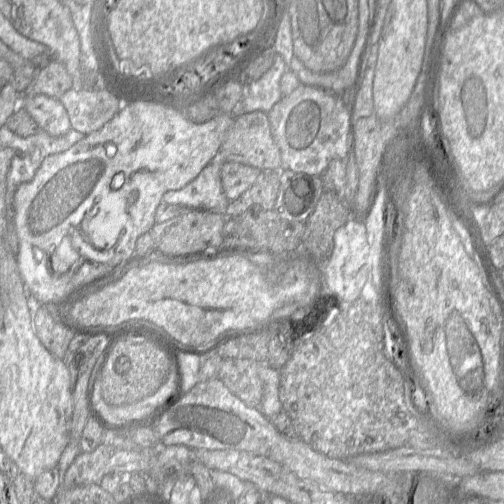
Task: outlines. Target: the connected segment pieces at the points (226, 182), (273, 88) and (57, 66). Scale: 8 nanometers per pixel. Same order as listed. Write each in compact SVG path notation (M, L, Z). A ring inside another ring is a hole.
M224 161L221 167L222 188L229 201L237 199L257 180L261 170L238 162Z
M275 52L271 68L258 80L245 87L245 94L238 103L235 116L261 111L268 113L282 99L280 80L287 68L282 56Z
M52 60L46 67L36 70L25 94L44 94L59 99L72 88L72 77L58 60Z

